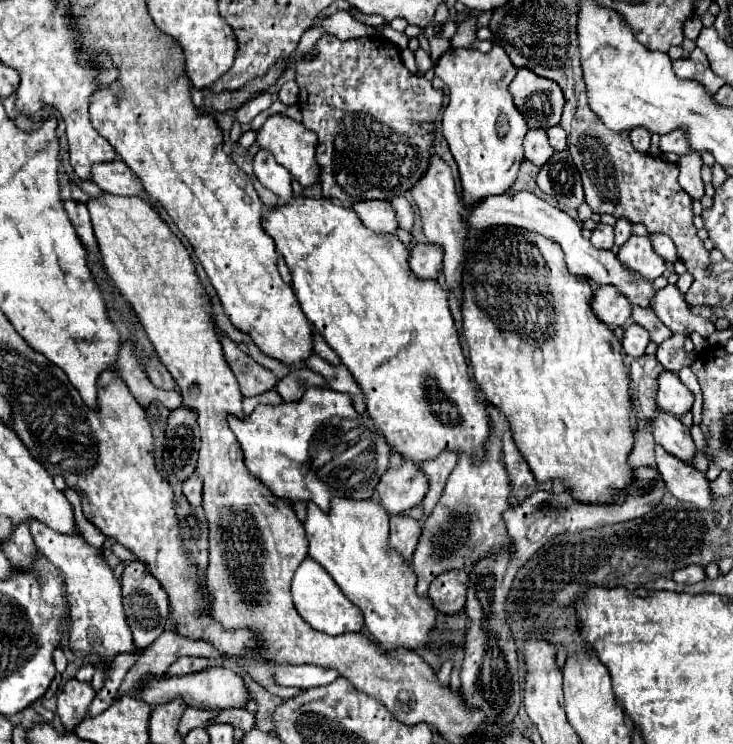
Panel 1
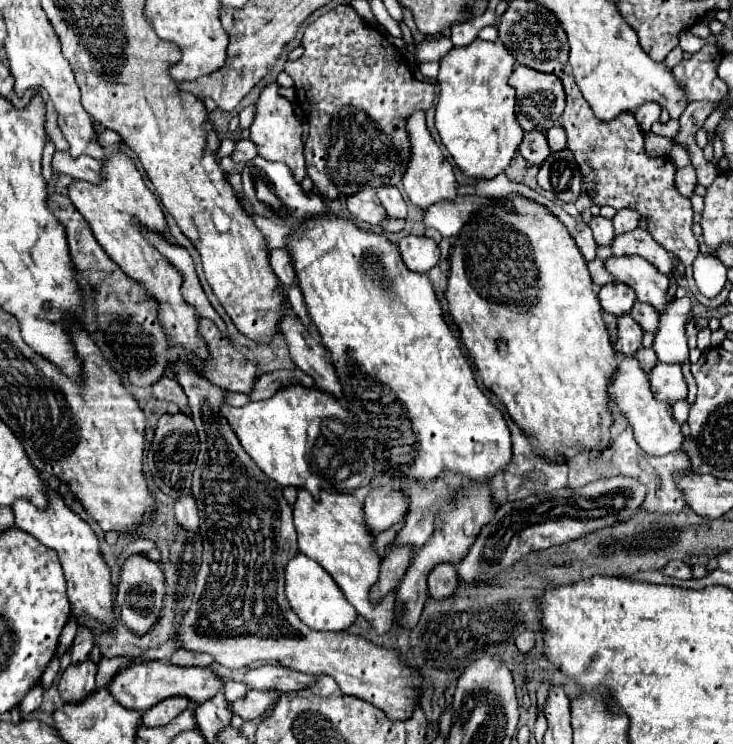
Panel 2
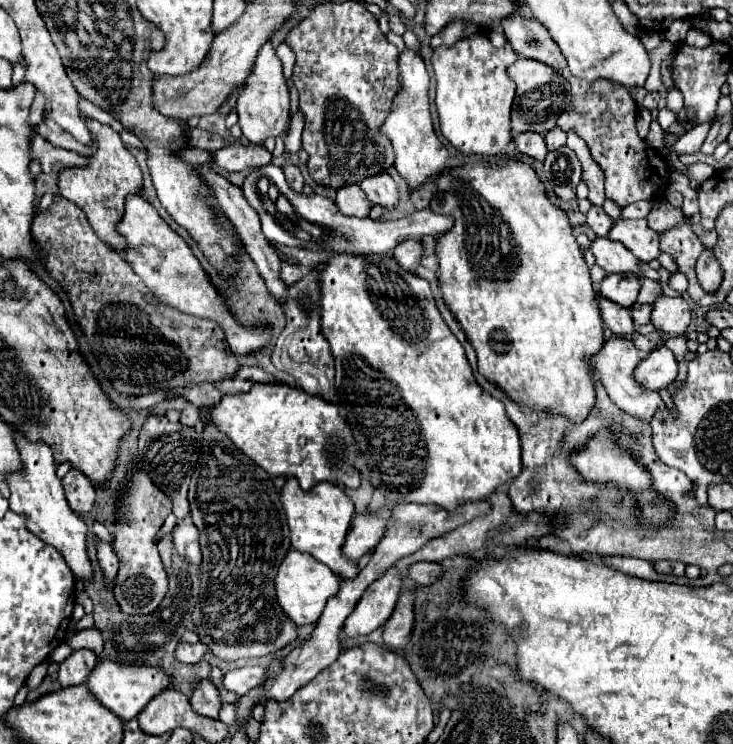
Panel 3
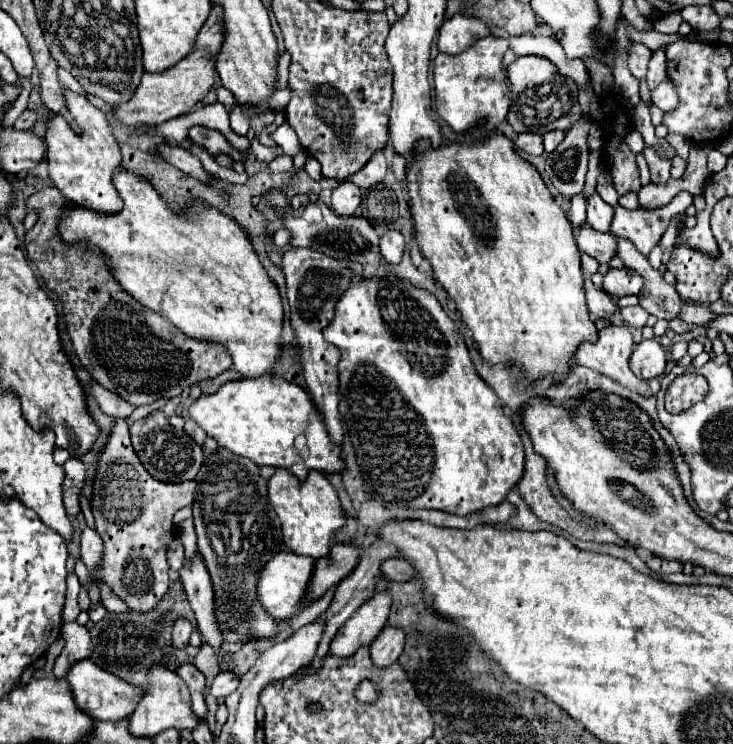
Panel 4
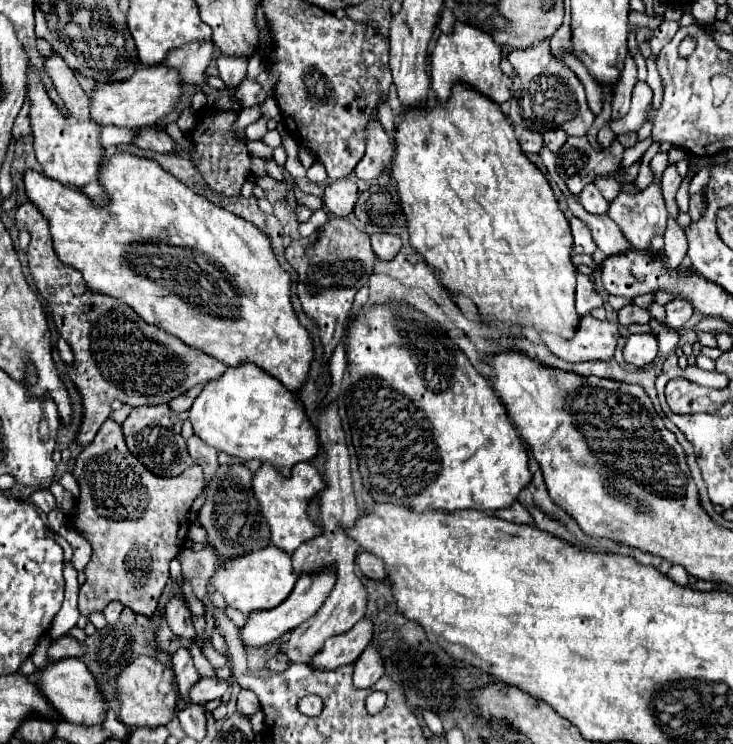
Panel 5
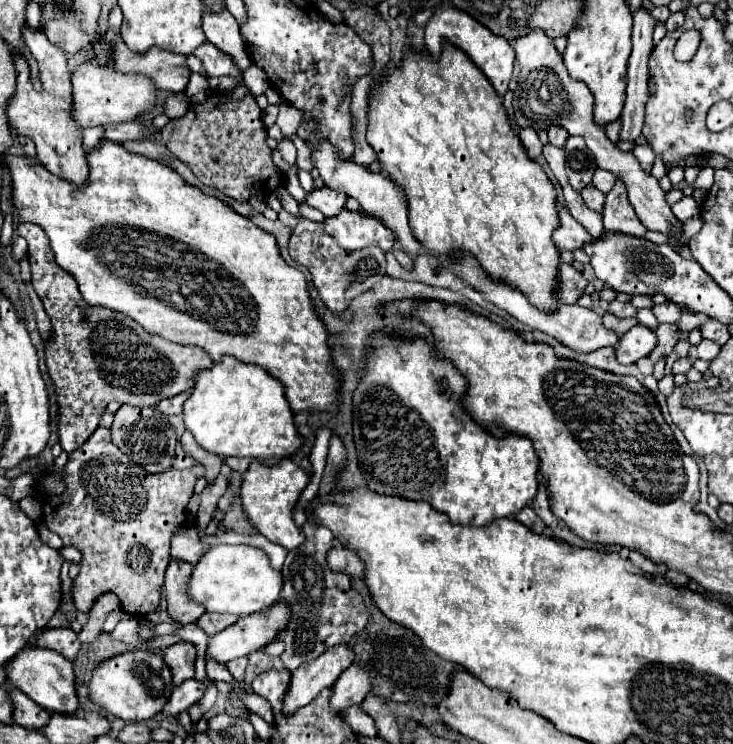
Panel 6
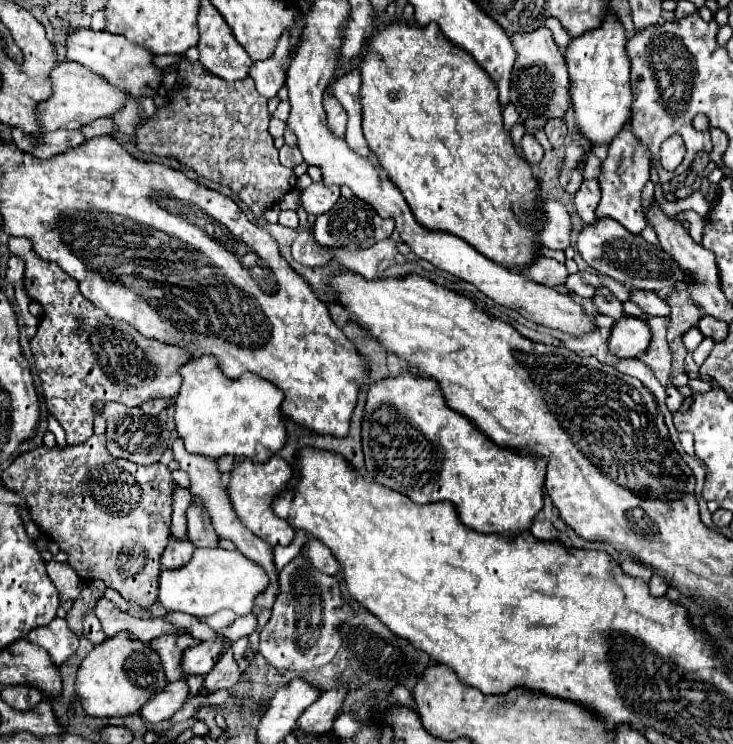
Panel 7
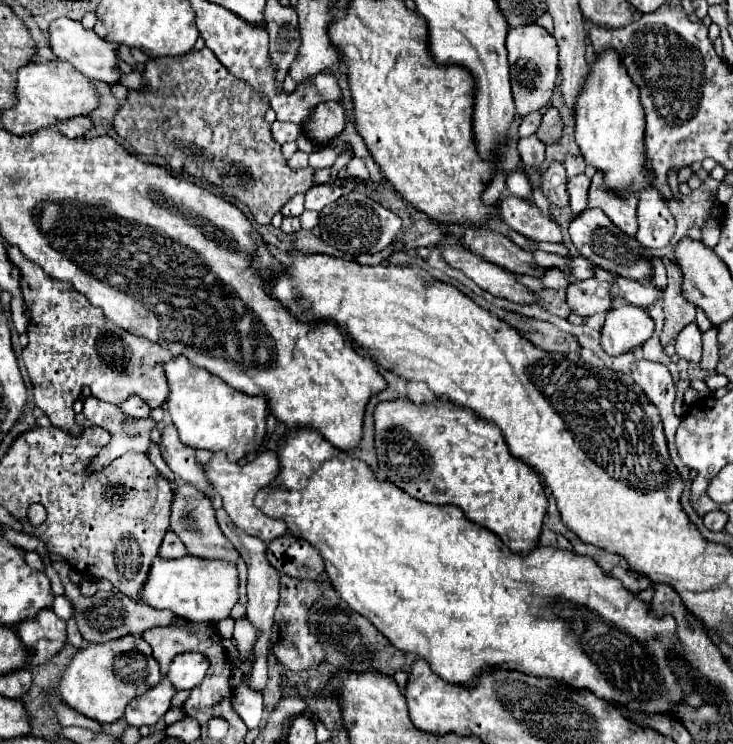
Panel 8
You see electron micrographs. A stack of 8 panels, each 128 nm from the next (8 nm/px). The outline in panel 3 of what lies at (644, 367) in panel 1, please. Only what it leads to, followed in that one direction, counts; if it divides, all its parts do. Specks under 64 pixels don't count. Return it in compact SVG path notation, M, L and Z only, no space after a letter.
M652 332L648 336L636 336L634 346L642 352L642 354L650 354L654 348L658 348L660 342L660 332Z

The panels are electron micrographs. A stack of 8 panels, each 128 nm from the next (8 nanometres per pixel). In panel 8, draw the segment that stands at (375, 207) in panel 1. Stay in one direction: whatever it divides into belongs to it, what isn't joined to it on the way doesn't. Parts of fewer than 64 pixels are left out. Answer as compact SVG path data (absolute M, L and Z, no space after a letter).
M328 182L328 184L320 184L320 186L312 186L308 192L306 192L306 202L304 202L304 208L306 210L316 210L320 212L326 204L338 200L342 194L342 188L340 184L336 182Z

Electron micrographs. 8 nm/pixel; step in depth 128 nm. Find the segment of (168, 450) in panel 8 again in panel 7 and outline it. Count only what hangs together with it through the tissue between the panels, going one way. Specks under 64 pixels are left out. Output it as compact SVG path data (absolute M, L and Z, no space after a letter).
M176 438L176 440L174 440L172 450L174 450L174 460L176 460L176 462L180 464L180 468L182 468L184 472L188 472L188 476L190 476L190 482L192 482L190 492L192 492L192 496L194 496L194 498L200 498L200 500L204 502L204 506L206 506L206 510L208 510L208 514L210 514L210 518L212 518L212 526L214 526L216 534L218 534L220 538L232 540L240 552L244 552L250 560L258 562L258 564L268 572L268 576L270 576L270 586L264 590L264 596L260 596L260 600L256 600L254 612L258 612L258 610L262 610L262 608L270 608L270 606L274 604L274 600L276 600L276 572L274 572L274 562L272 562L272 546L270 546L266 540L260 540L256 534L252 534L252 532L238 520L238 516L236 516L236 512L234 512L234 508L232 508L228 490L226 490L226 486L224 486L222 480L220 480L218 460L208 458L208 456L200 456L200 454L190 454L190 452L184 448L182 438Z

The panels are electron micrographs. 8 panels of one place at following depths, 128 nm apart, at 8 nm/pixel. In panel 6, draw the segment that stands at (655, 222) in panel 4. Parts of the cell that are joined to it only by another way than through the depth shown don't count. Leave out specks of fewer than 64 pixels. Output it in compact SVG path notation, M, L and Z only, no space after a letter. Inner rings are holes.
M702 168L700 170L700 174L698 174L698 178L694 180L694 188L698 188L698 190L708 190L710 186L712 186L712 180L714 180L714 170L712 168ZM620 180L614 184L610 194L606 196L602 214L604 214L604 228L610 234L626 234L626 236L644 238L644 234L648 232L644 224L638 220L632 204L628 204L626 188L622 186Z

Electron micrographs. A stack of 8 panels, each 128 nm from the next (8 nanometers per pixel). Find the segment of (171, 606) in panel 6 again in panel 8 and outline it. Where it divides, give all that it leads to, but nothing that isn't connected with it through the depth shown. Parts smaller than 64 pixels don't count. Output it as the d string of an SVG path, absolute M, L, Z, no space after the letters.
M168 530L166 536L164 536L164 542L162 542L162 548L160 548L160 558L164 560L174 560L174 558L182 558L186 556L186 548L182 544L182 540L172 532Z

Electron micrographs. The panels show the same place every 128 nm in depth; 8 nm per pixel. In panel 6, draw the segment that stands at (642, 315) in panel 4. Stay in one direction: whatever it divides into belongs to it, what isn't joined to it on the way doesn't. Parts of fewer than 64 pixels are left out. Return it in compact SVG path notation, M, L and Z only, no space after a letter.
M618 300L610 302L610 312L614 316L618 316L618 318L632 318L632 316L636 316L636 308L632 304L622 304Z

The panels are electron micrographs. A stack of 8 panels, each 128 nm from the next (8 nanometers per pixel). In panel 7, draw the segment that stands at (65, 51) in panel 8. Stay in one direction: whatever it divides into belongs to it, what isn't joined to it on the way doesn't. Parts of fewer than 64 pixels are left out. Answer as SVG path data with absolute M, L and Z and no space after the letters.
M76 30L68 34L66 44L68 60L84 64L88 70L104 76L110 84L116 84L130 92L130 96L154 96L162 84L162 70L154 68L154 54L148 48L136 46L128 42L124 36L110 32L94 32L94 30Z

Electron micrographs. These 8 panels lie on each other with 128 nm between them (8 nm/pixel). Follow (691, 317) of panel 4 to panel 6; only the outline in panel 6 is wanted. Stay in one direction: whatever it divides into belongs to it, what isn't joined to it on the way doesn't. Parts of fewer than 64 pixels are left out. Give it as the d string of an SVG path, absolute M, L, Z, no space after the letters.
M664 302L664 304L656 304L654 306L654 316L662 322L662 324L676 324L682 316L682 308L678 304L672 302Z

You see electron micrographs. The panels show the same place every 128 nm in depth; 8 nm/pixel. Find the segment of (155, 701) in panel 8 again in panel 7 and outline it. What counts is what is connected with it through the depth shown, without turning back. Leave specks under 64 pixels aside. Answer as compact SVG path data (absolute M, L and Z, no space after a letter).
M178 680L178 682L168 682L166 688L156 694L156 698L152 698L140 712L140 716L148 722L162 722L162 720L170 720L186 702L188 698L188 684L186 680Z

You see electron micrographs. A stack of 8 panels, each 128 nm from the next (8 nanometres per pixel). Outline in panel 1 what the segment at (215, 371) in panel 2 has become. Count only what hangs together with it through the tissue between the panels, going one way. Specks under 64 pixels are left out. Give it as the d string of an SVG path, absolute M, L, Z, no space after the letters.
M222 336L220 340L222 340L226 360L240 384L242 396L258 396L258 394L264 394L276 386L278 378L270 370L266 370L264 366L254 362L242 350L238 350L238 346L228 336Z

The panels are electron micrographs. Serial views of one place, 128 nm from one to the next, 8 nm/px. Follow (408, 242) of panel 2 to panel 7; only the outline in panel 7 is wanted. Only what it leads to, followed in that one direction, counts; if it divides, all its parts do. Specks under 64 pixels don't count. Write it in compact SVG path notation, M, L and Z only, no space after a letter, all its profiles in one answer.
M340 198L336 202L336 208L332 208L332 212L318 216L314 224L314 238L318 244L330 246L330 248L348 248L348 250L368 248L378 240L390 238L392 232L394 232L392 220L384 220L376 216L372 208L368 208L366 204L360 204L356 198Z

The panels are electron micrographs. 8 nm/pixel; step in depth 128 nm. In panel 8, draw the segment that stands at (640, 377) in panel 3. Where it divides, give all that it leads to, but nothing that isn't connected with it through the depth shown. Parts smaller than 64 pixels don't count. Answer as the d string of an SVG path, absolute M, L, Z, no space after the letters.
M628 304L608 310L602 328L602 348L610 356L626 354L636 346L642 346L652 336L654 324L646 310L632 308Z

